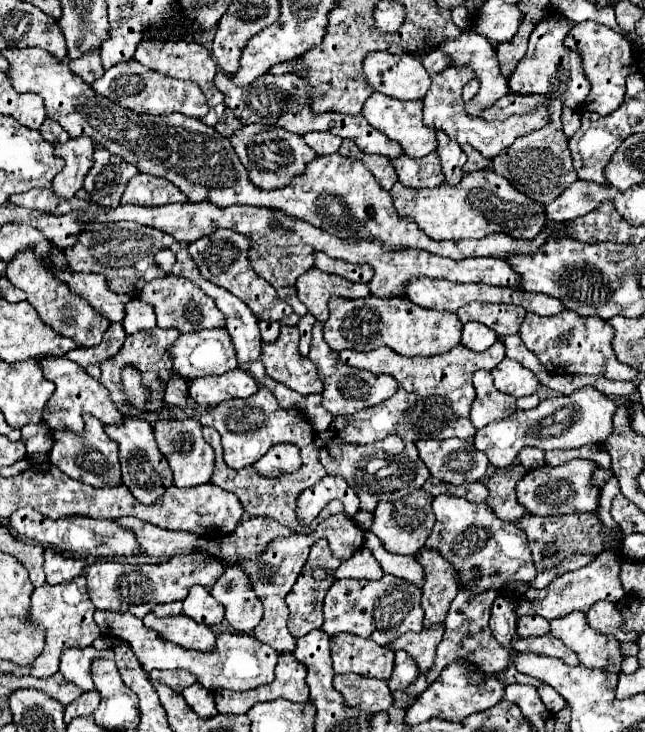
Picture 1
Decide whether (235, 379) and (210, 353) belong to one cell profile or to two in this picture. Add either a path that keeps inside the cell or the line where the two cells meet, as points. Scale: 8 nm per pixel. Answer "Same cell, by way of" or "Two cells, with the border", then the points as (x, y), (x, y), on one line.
Two cells, with the border (190, 384), (193, 381), (195, 381), (196, 378), (226, 374), (226, 372), (230, 372), (230, 370), (236, 370), (236, 368), (239, 367)

